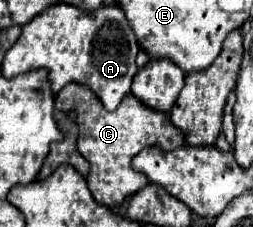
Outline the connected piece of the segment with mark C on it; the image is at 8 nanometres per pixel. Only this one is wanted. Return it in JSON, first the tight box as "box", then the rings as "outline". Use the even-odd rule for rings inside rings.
{"box":[55,85,183,207],"outline":[[[67,85],[55,97],[55,109],[65,113],[75,113],[75,123],[79,127],[77,151],[89,161],[91,171],[87,177],[91,195],[99,205],[117,207],[125,197],[137,193],[147,185],[139,173],[131,169],[131,159],[145,147],[159,147],[161,151],[173,151],[183,145],[183,133],[171,127],[169,115],[153,111],[141,105],[133,95],[127,95],[115,111],[103,109],[101,101],[81,85]]]}

